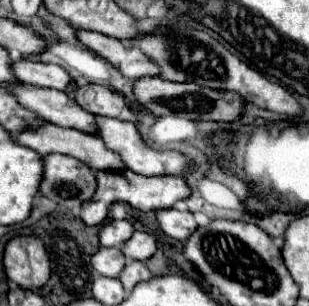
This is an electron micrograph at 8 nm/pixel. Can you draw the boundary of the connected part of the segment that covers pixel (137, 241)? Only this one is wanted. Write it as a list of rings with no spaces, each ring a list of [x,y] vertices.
[[[134,232],[122,246],[120,250],[124,252],[124,256],[128,260],[148,260],[154,252],[156,252],[156,240],[154,236],[146,234],[146,232]]]

